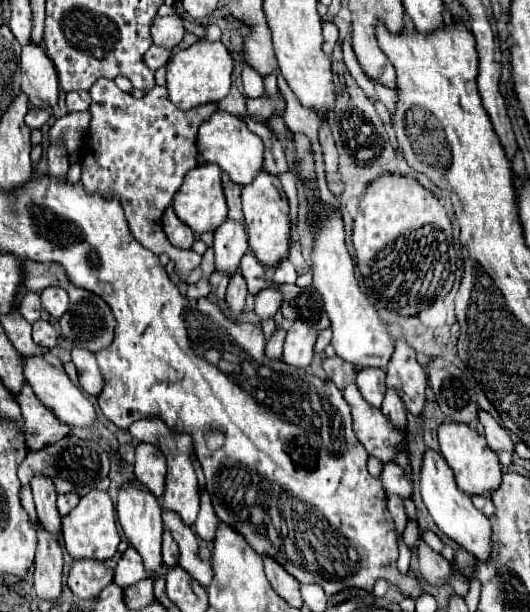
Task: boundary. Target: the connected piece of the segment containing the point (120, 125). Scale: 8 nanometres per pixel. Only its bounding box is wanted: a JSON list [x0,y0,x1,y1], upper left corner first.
[81,80,215,282]

